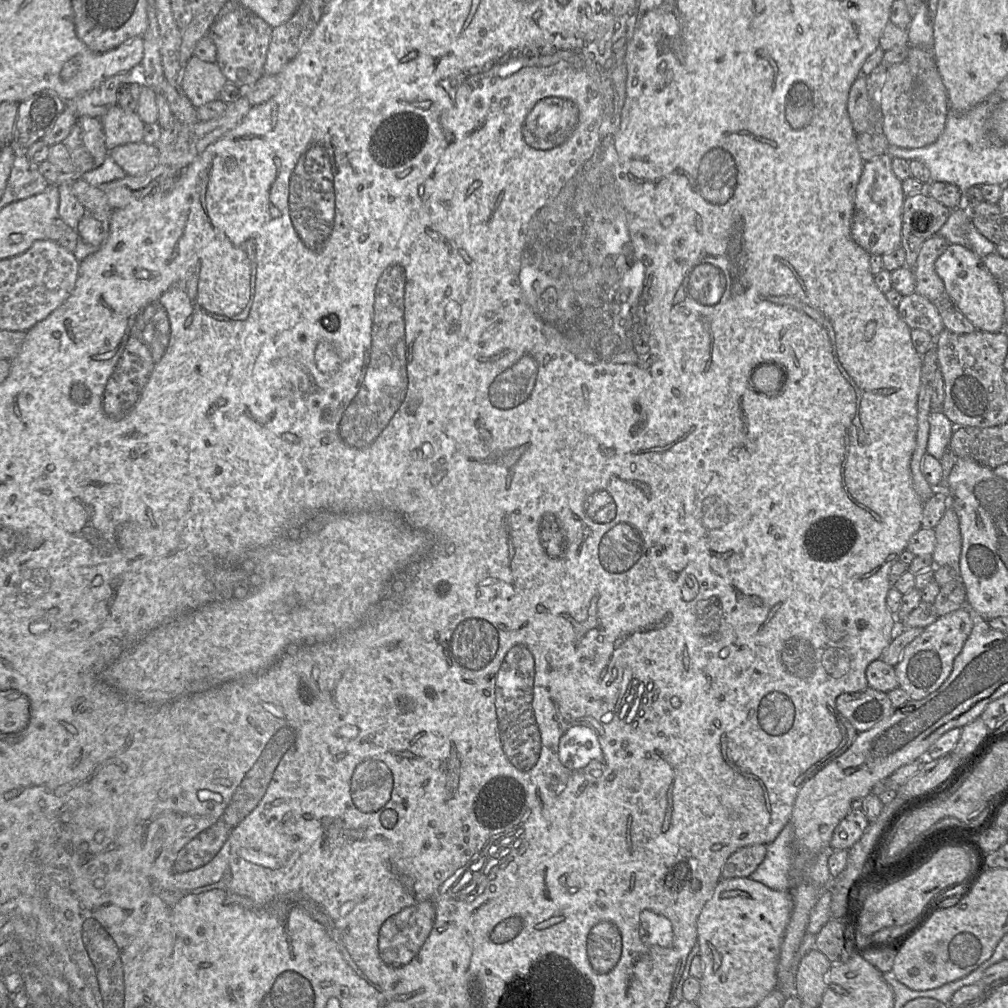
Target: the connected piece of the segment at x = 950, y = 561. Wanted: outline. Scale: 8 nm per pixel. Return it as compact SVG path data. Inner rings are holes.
M948 507L944 516L934 528L935 550L932 554L935 567L950 566L959 574L962 538L959 518L953 508Z

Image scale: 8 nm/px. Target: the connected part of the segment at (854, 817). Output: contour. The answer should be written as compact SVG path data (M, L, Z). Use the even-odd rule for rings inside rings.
M854 807L835 828L829 845L830 851L849 850L861 838L868 824L860 808Z

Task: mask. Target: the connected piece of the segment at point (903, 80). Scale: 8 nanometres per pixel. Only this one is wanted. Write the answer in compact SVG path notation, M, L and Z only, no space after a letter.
M906 61L888 67L880 93L880 109L889 145L914 149L934 143L942 134L949 113L947 90L937 66L919 69L916 75Z

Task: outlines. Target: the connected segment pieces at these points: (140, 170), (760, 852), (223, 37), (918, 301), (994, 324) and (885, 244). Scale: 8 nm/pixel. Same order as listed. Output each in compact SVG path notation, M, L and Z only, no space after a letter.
M127 143L109 151L109 156L130 176L142 176L152 170L159 159L155 145Z
M754 844L738 849L726 860L722 872L722 879L749 877L762 863L766 855L765 844Z
M237 4L215 20L206 36L209 36L216 46L216 63L226 79L242 87L254 84L263 76L271 33L272 28L262 18Z
M916 292L903 296L897 311L911 330L921 329L937 338L945 329L934 303Z
M950 244L935 261L935 271L942 279L946 296L957 309L975 326L983 332L1000 332L1005 325L1005 306L1000 288L974 251L960 244Z
M886 152L864 162L856 188L851 236L870 255L884 255L901 246L902 208L905 195L902 181L891 168L892 158Z

